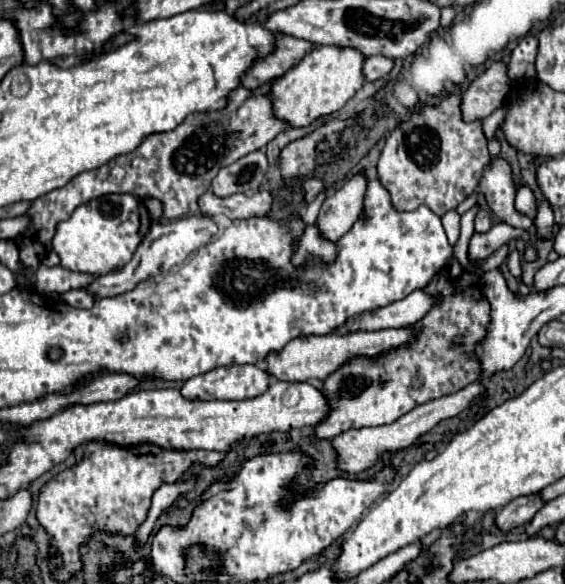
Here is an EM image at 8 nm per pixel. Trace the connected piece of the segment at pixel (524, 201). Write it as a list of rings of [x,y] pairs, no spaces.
[[[521,185],[517,187],[517,199],[515,199],[515,209],[521,213],[521,215],[527,215],[531,219],[535,219],[535,213],[537,213],[537,205],[535,205],[535,195],[533,191],[527,187],[527,185]]]

